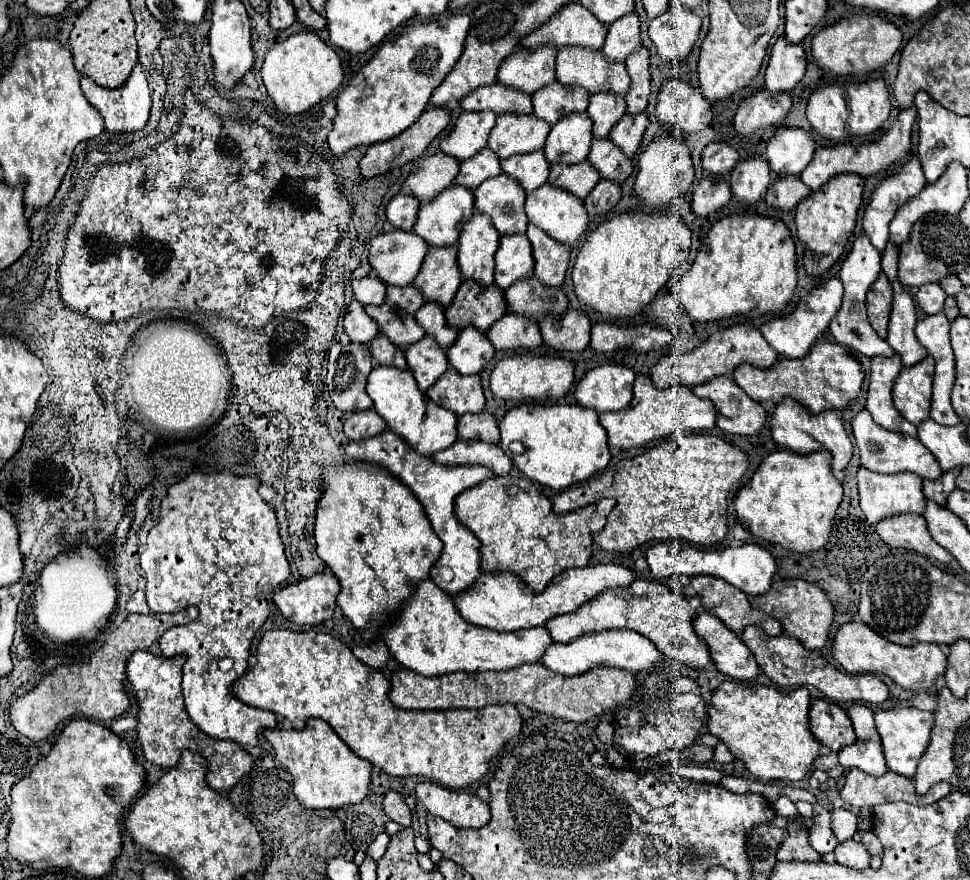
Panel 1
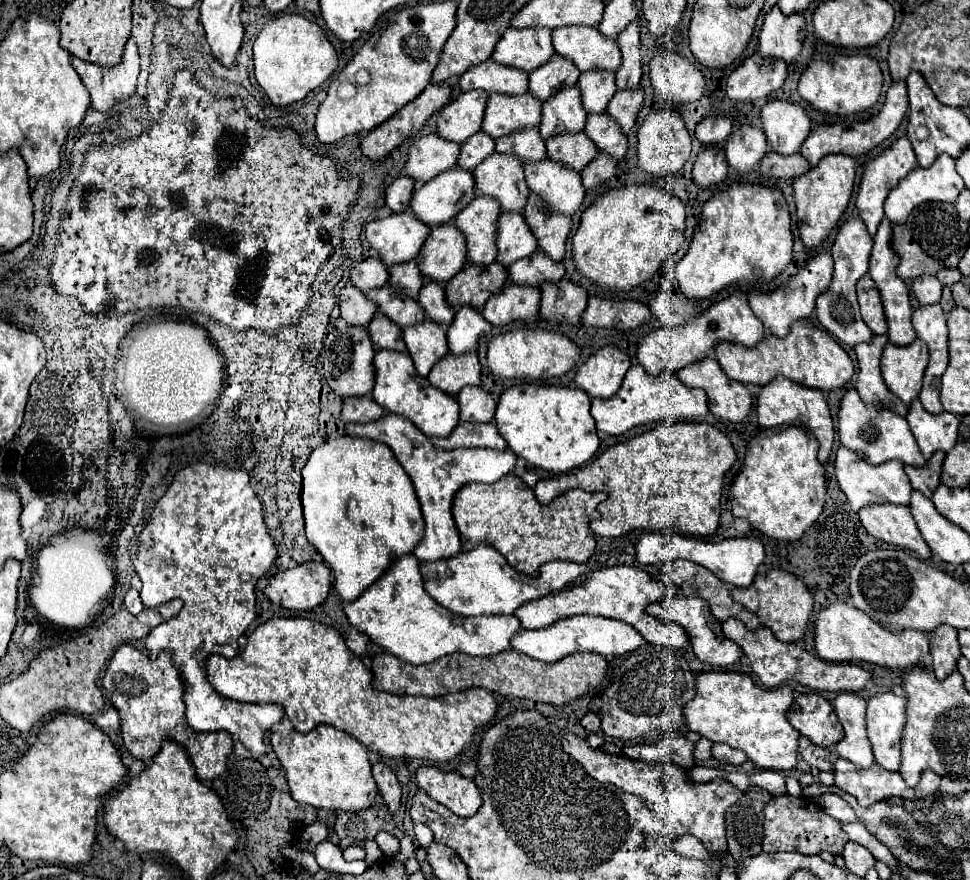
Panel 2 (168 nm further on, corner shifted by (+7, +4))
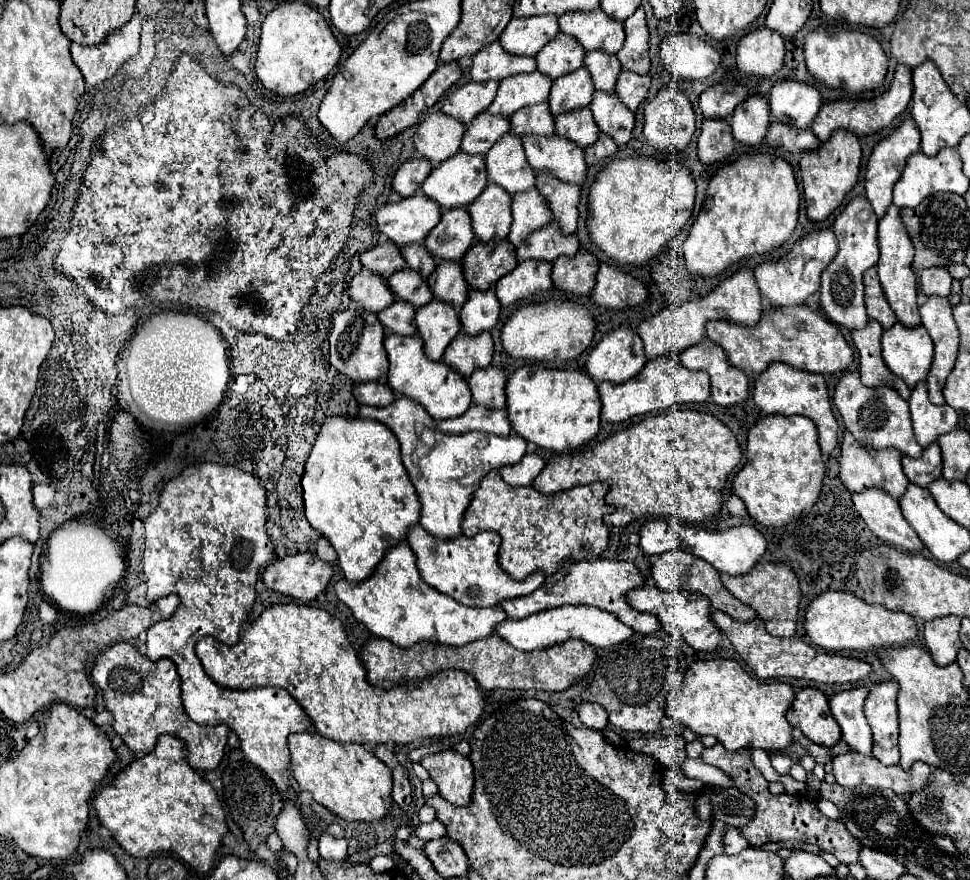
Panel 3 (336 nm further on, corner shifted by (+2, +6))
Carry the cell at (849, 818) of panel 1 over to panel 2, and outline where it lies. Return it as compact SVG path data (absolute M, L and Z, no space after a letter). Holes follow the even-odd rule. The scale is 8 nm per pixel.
M788 794L782 798L772 798L764 806L764 852L800 852L800 854L820 854L820 852L834 852L842 854L844 844L848 842L842 824L828 816L824 808L808 798L790 798Z

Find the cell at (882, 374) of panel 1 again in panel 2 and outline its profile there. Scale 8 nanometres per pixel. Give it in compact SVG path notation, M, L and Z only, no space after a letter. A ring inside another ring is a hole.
M874 336L870 344L858 344L854 348L858 358L858 382L856 390L860 398L866 404L878 404L882 408L888 408L890 412L898 416L908 414L908 406L904 406L884 384L882 372L880 372L880 360L884 346L888 344L886 336Z

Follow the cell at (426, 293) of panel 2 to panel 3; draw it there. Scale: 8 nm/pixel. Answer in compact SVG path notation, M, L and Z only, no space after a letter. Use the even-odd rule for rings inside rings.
M441 260L427 282L437 300L463 306L463 302L467 300L467 292L469 292L469 286L465 284L463 278L465 276L463 276L463 268L459 262Z

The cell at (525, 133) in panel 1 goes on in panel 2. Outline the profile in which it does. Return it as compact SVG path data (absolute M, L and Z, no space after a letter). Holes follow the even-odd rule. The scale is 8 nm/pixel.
M528 92L520 96L492 94L484 112L482 132L498 140L518 130L538 128L540 118L542 118L542 102L532 98L532 94Z

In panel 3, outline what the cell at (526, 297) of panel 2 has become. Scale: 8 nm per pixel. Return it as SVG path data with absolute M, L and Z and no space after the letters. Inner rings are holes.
M523 260L517 264L517 268L509 274L505 274L497 284L495 292L501 302L501 306L511 306L517 300L535 298L543 290L551 288L551 268L553 264L543 260Z

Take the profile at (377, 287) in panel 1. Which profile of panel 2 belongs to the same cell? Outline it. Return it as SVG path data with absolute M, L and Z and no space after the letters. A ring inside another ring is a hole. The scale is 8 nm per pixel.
M368 258L350 270L350 282L362 292L382 288L388 282L388 268L380 264L378 258Z

